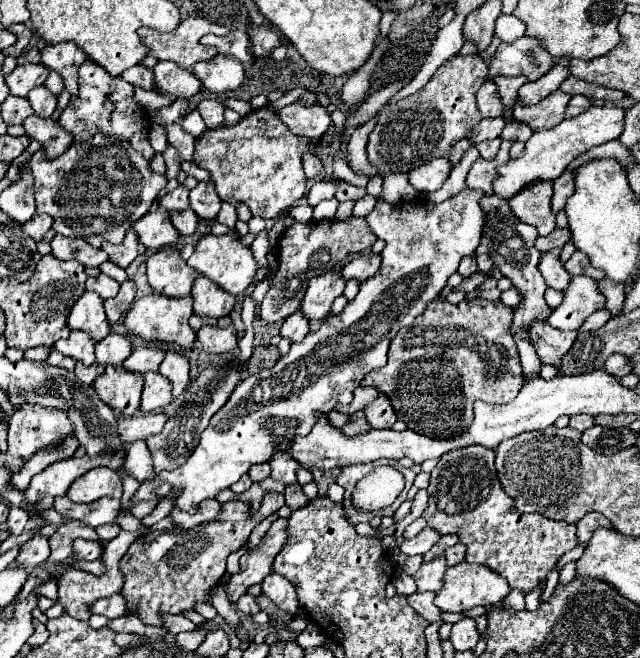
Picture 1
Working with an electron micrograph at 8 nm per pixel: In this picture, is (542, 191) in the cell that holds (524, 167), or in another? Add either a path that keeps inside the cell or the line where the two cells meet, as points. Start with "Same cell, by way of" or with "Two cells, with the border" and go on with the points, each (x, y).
Two cells, with the border (508, 201), (513, 196), (516, 196), (516, 193), (521, 192), (523, 188), (527, 188), (529, 184), (533, 184), (537, 180), (554, 180)

